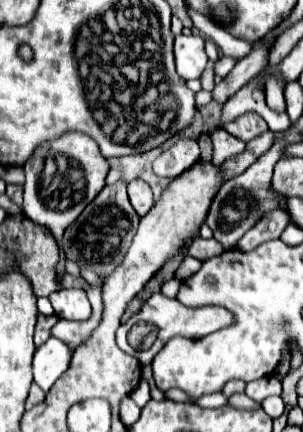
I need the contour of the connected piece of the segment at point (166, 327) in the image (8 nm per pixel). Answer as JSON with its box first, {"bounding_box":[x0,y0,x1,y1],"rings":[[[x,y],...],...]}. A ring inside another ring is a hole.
{"bounding_box":[116,294,234,364],"rings":[[[152,294],[146,302],[144,302],[144,306],[142,306],[142,310],[136,314],[136,316],[132,316],[126,324],[122,324],[120,328],[118,328],[118,332],[116,332],[116,342],[118,342],[118,346],[120,346],[120,350],[124,350],[124,352],[128,352],[128,354],[132,354],[132,356],[136,356],[142,364],[150,364],[152,362],[152,358],[158,354],[158,350],[170,340],[170,338],[174,338],[174,336],[190,336],[190,338],[202,338],[202,336],[206,336],[206,334],[210,334],[210,332],[216,332],[216,330],[220,330],[220,328],[224,328],[224,326],[228,326],[228,324],[232,324],[234,322],[234,316],[226,310],[226,308],[220,308],[220,306],[204,306],[204,308],[186,308],[184,304],[180,304],[176,298],[166,298],[164,294]],[[140,320],[144,320],[144,322],[152,322],[152,324],[156,324],[158,328],[160,328],[160,332],[158,332],[158,338],[156,338],[156,342],[152,344],[152,348],[150,350],[146,350],[146,352],[136,352],[130,344],[128,344],[128,340],[126,340],[126,334],[128,334],[128,330],[136,324],[136,322],[140,322]]]}

